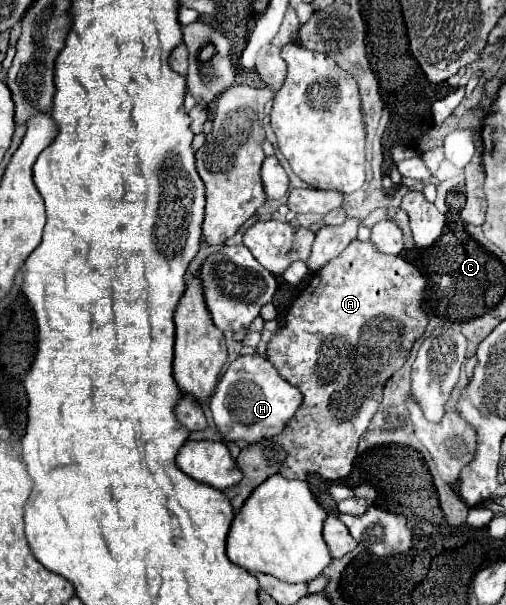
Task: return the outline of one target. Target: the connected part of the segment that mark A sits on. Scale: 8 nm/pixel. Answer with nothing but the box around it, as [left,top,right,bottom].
[266,241,428,481]

